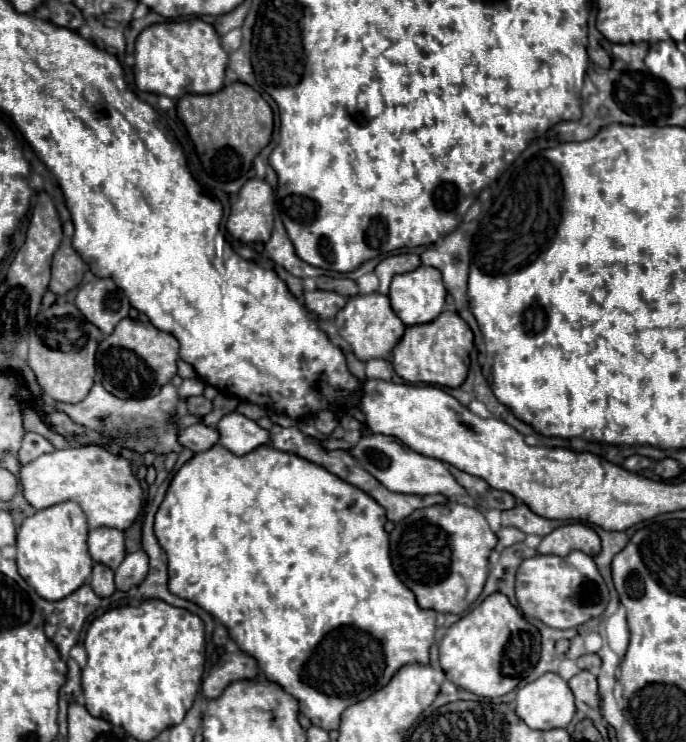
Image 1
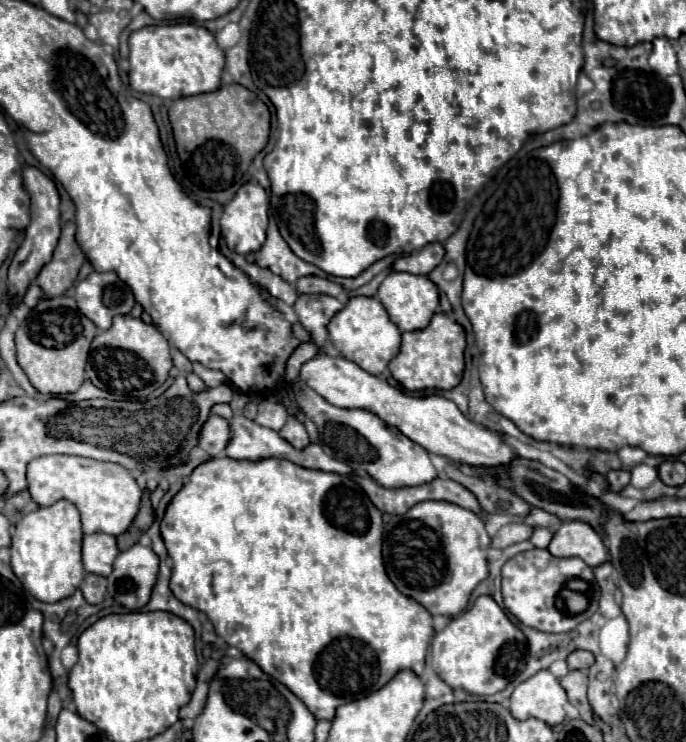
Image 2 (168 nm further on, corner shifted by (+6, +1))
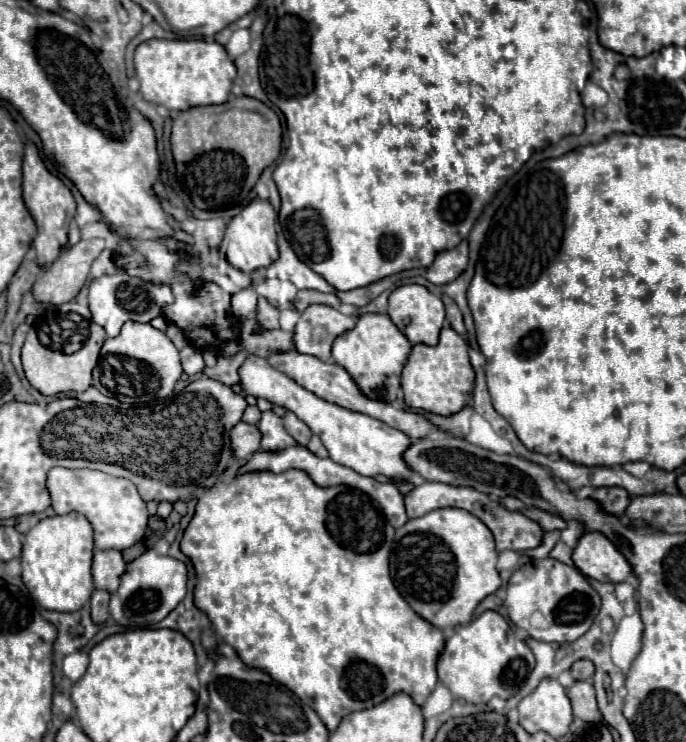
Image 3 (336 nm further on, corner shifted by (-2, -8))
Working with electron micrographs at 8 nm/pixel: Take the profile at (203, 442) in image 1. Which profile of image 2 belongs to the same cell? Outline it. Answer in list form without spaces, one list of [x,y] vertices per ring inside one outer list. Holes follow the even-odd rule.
[[[212,414],[204,422],[204,426],[202,426],[200,434],[198,434],[198,448],[208,452],[210,456],[220,456],[224,452],[228,440],[230,440],[230,426],[228,426],[228,422],[224,418]]]

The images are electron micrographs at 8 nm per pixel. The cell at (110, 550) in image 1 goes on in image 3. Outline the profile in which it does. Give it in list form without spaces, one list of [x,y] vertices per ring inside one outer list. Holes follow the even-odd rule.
[[[96,551],[92,563],[94,587],[114,593],[116,587],[120,585],[120,575],[124,573],[124,567],[126,563],[120,551]]]

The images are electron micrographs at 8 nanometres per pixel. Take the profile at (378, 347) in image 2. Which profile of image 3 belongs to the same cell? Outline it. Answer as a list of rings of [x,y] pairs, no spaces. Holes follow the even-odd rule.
[[[366,313],[358,317],[356,327],[336,337],[332,345],[332,359],[336,365],[344,367],[360,391],[368,399],[380,399],[392,403],[400,395],[400,373],[412,351],[412,343],[408,343],[406,335],[388,319],[388,315]]]

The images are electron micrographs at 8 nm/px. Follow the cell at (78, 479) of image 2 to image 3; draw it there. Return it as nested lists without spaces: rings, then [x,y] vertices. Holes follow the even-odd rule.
[[[54,467],[48,473],[48,491],[52,497],[52,509],[58,515],[78,511],[88,517],[94,527],[94,545],[96,549],[118,549],[124,551],[142,541],[148,527],[146,503],[140,499],[136,485],[126,479],[116,479],[100,471],[84,469],[64,469]]]

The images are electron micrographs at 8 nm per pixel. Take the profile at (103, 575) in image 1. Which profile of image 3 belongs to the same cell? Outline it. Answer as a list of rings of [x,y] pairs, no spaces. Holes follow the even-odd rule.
[[[96,589],[96,591],[92,593],[90,611],[92,611],[92,621],[94,621],[96,625],[106,621],[106,617],[108,617],[108,603],[110,603],[110,593],[108,593],[108,591]]]

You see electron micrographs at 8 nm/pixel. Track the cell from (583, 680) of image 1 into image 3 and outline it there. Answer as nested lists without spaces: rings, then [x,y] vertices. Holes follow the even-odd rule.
[[[576,681],[568,689],[568,697],[572,701],[574,717],[580,717],[586,723],[602,721],[602,713],[598,711],[598,705],[596,705],[594,685],[590,681]]]

